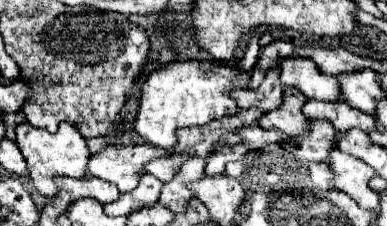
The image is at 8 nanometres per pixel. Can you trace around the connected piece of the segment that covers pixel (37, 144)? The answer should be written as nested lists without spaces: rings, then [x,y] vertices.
[[[22,122],[16,126],[16,144],[28,164],[28,176],[32,178],[36,190],[42,196],[54,196],[58,192],[56,184],[52,182],[54,176],[86,178],[86,164],[90,158],[90,150],[88,150],[84,138],[80,136],[80,132],[68,122],[60,124],[58,132],[54,132],[54,134],[50,134],[48,130],[36,128],[28,122]]]

